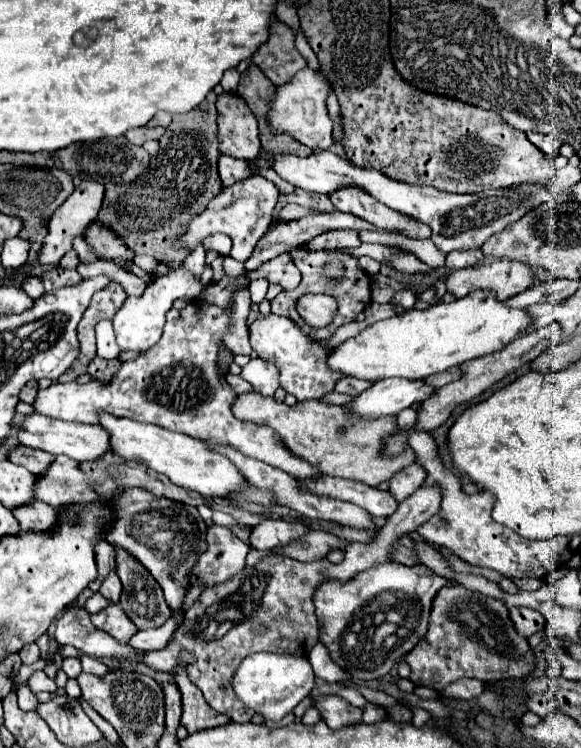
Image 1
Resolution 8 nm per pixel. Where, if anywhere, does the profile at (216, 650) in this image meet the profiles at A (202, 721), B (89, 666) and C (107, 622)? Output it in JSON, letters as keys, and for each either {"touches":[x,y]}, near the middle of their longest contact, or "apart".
{"A":{"touches":[203,694]},"B":{"touches":[93,657]},"C":{"touches":[105,631]}}

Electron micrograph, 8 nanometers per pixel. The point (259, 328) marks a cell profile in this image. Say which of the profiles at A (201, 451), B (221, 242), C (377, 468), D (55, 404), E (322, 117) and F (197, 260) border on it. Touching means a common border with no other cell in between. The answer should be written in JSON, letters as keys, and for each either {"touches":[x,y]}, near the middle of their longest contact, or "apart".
{"A":"apart","B":"apart","C":{"touches":[309,399]},"D":{"touches":[248,338]},"E":"apart","F":"apart"}

